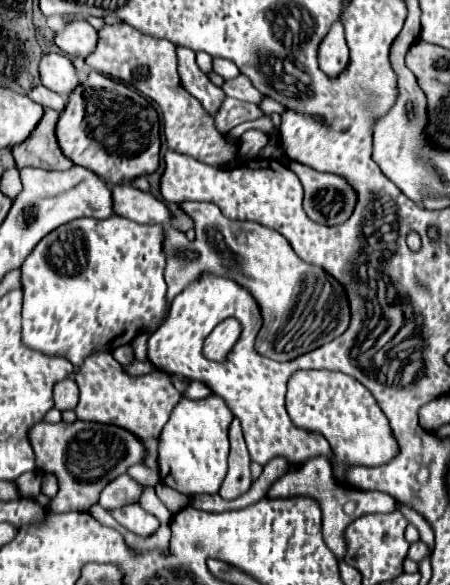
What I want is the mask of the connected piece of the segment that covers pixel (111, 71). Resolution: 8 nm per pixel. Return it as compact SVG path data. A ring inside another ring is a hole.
M129 24L105 26L99 32L99 44L95 52L85 62L99 74L107 74L135 86L139 92L143 92L159 104L163 112L165 138L171 150L193 156L211 166L221 166L237 158L237 146L229 144L225 136L217 132L217 128L213 126L213 118L205 114L201 104L181 86L177 76L175 44L171 44L169 40L145 36Z

